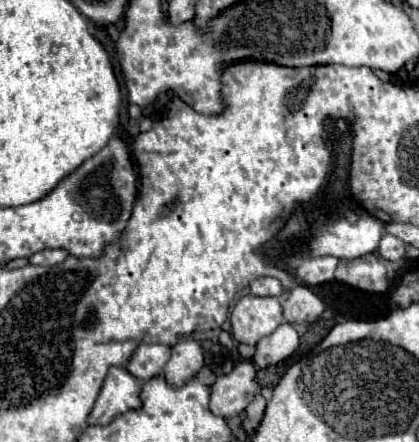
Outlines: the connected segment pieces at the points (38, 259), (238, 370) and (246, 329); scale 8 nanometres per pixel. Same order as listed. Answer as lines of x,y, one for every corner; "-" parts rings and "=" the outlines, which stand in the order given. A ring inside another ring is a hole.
40,251
40,253
34,253
28,261
32,263
32,265
56,265
56,263
62,263
64,259
68,257
68,253
66,251
=
240,361
230,375
218,377
212,383
212,413
222,417
234,417
242,413
254,401
254,397
260,395
256,371
258,367
254,361
=
242,297
230,315
232,323
232,337
236,343
256,345
262,337
270,335
280,323
282,317
282,303
276,297

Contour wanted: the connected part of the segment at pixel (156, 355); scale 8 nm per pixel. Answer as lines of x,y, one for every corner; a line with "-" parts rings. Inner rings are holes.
140,343
140,347
136,347
134,355
130,357
126,369
138,381
148,381
162,373
162,367
168,361
168,355
170,355
170,347
166,347
166,345

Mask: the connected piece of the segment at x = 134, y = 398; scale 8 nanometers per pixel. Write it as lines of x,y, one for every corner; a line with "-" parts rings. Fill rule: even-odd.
112,367
88,417
90,425
108,425
128,409
140,407
140,383
124,369

